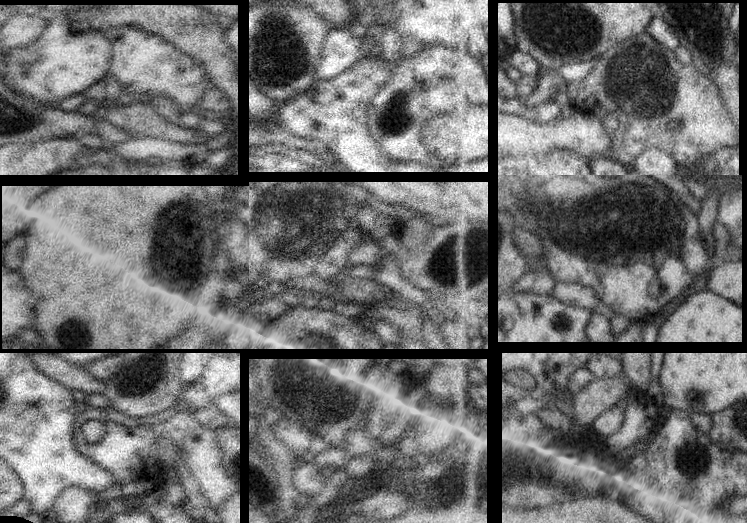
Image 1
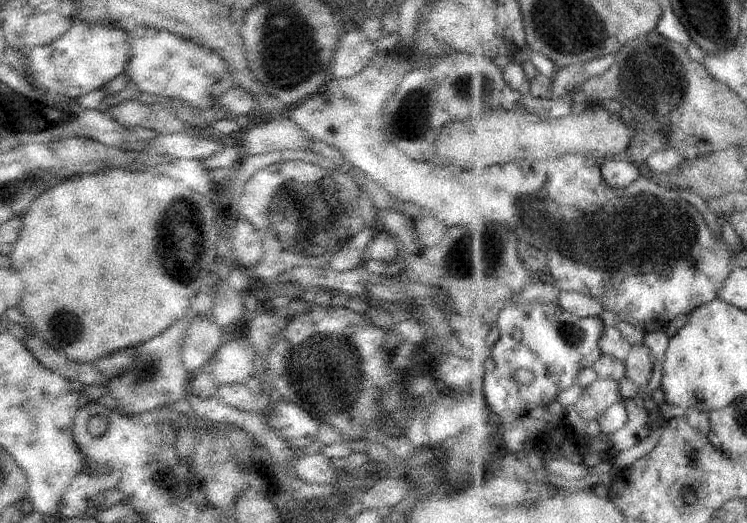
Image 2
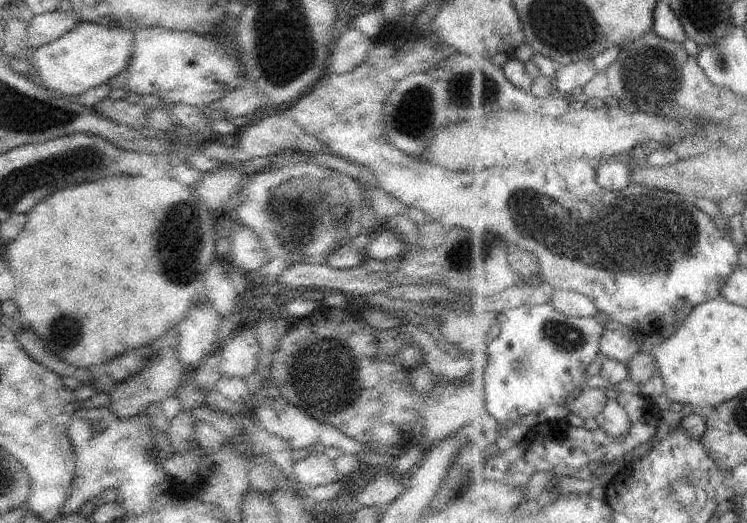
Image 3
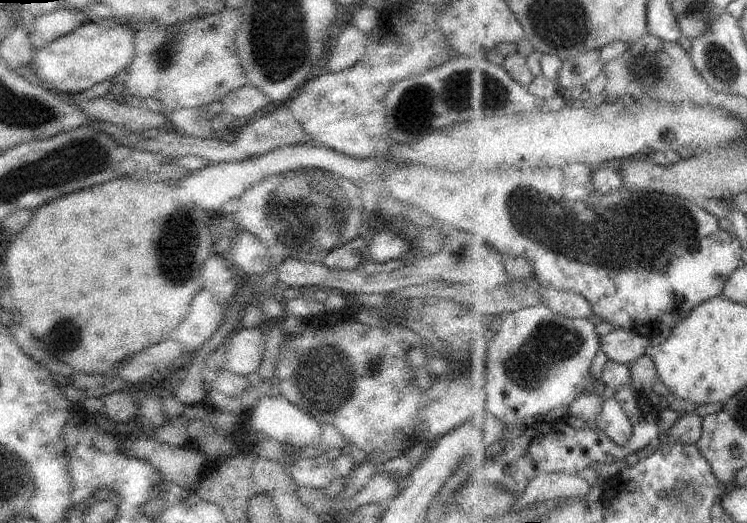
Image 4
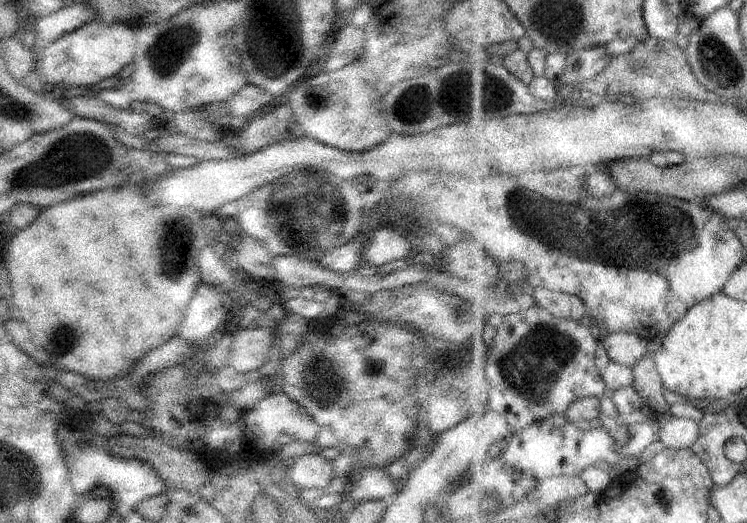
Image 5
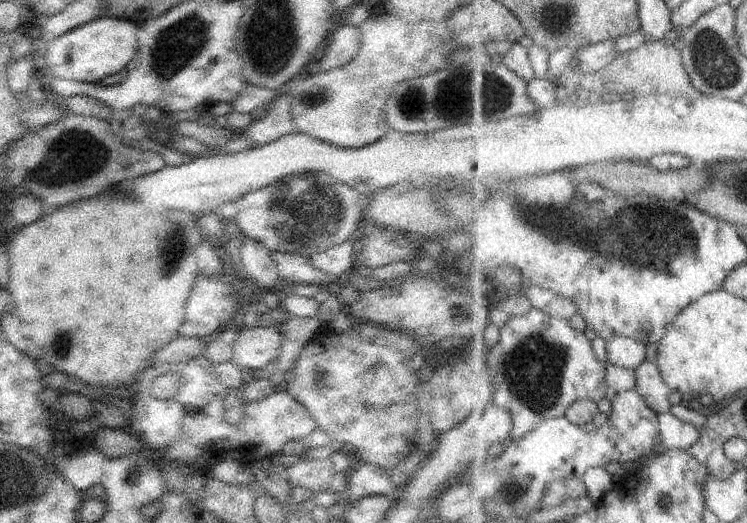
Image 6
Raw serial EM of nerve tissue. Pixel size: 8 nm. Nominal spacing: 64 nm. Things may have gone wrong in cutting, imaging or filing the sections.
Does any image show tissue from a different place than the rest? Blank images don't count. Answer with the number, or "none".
none

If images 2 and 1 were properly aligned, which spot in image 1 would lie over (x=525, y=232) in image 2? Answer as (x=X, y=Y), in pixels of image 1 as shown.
(x=514, y=222)

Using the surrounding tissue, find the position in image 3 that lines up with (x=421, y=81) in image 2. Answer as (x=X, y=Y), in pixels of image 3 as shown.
(x=421, y=81)

